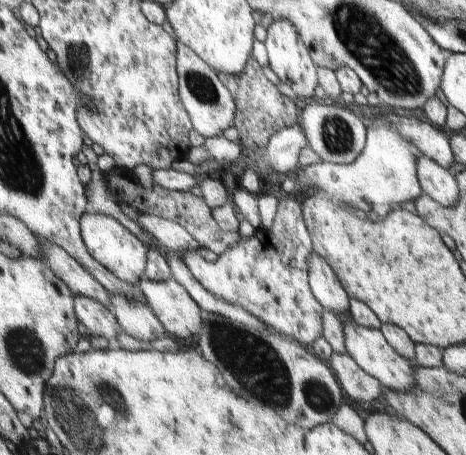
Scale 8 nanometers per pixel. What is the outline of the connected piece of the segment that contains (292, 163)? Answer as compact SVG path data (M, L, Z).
M298 124L297 126L290 126L277 132L266 150L257 153L256 158L261 155L259 160L256 160L256 168L261 180L266 180L263 172L273 172L273 174L281 174L281 176L288 176L296 174L300 167L299 154L303 148L310 148L309 138L305 134L305 128Z

